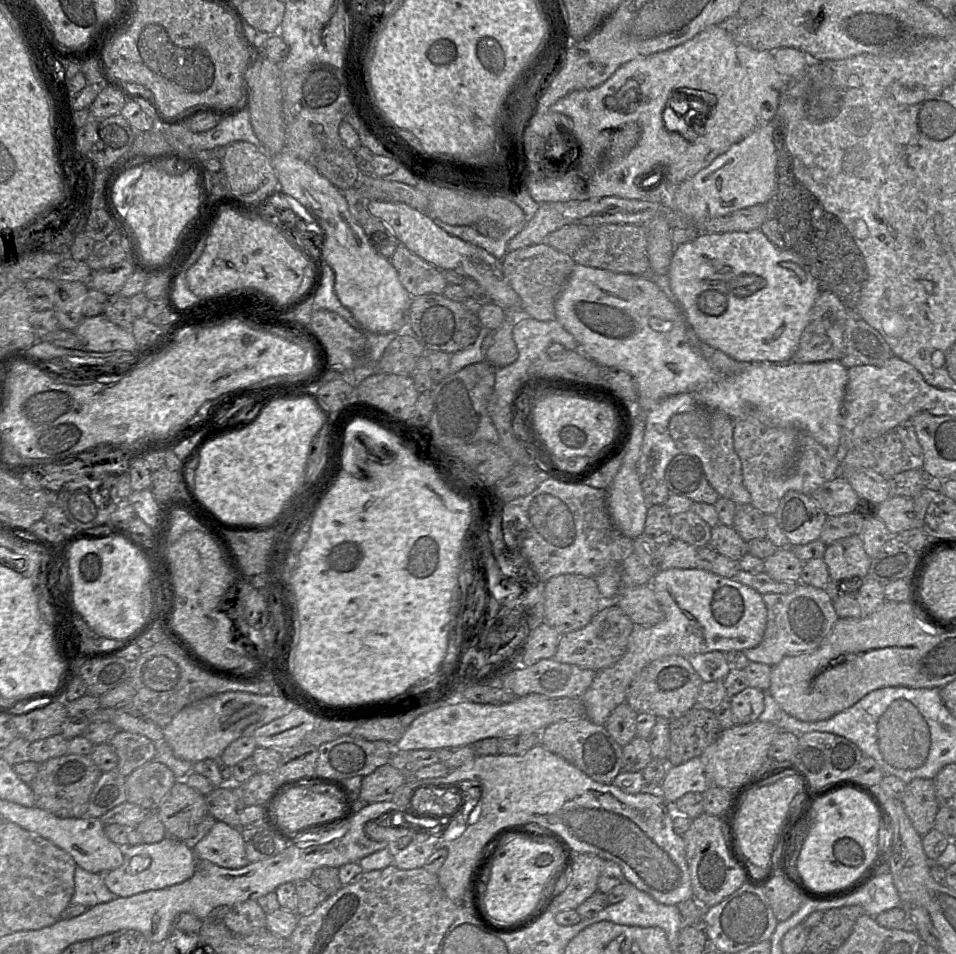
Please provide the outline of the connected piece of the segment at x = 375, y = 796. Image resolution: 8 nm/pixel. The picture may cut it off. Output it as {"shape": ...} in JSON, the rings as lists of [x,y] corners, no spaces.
{"shape":[[[387,763],[363,777],[359,796],[368,804],[389,800],[405,783],[405,778],[398,769]]]}

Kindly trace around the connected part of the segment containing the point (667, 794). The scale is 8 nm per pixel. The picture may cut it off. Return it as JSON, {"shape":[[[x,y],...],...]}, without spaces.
{"shape":[[[700,757],[692,758],[678,766],[668,766],[659,787],[660,795],[671,805],[687,793],[703,794],[710,787]]]}

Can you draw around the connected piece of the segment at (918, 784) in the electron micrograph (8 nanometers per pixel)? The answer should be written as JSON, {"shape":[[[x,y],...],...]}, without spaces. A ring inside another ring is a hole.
{"shape":[[[924,778],[912,780],[906,785],[901,802],[913,828],[920,836],[933,829],[940,807],[934,780]]]}

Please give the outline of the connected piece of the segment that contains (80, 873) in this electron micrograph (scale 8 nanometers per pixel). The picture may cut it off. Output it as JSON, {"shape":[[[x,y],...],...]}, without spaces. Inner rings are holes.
{"shape":[[[76,867],[74,894],[70,900],[70,905],[80,904],[91,908],[97,904],[112,901],[117,897],[105,885],[104,873],[91,873]]]}

